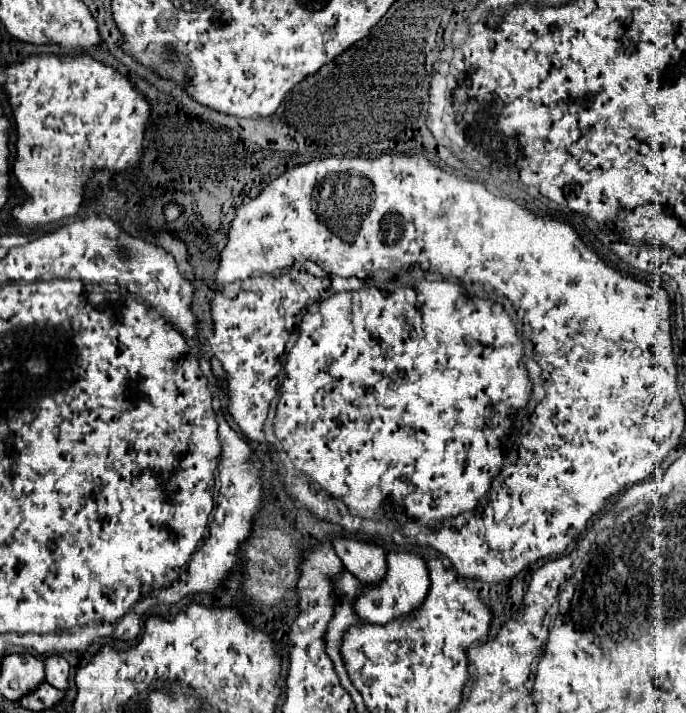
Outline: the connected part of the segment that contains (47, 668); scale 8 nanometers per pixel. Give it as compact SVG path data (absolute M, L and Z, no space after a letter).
M46 656L44 658L44 672L46 672L46 682L48 684L52 684L58 690L68 688L70 664L62 656Z

